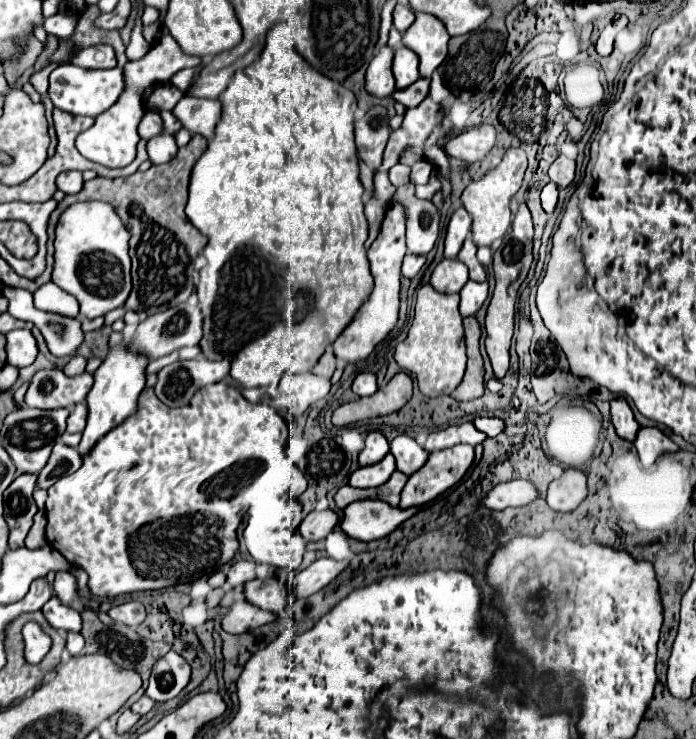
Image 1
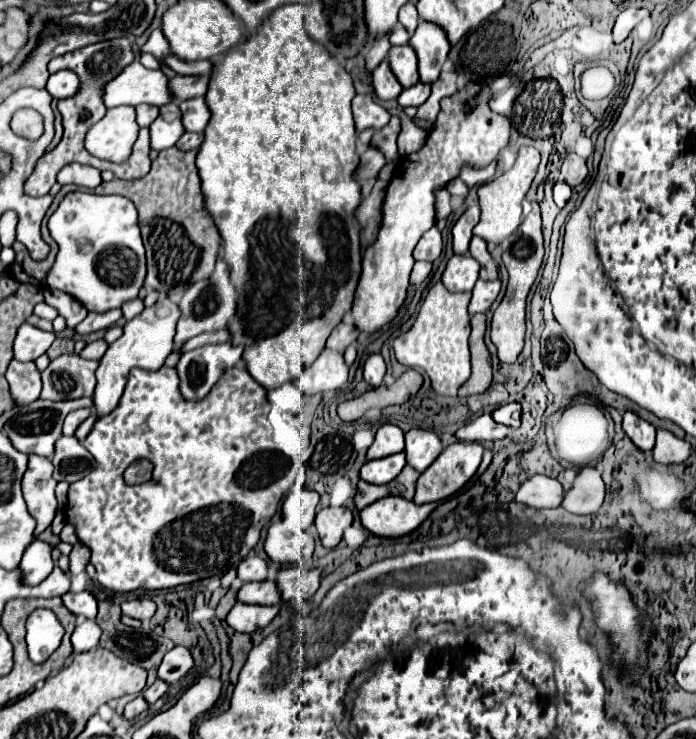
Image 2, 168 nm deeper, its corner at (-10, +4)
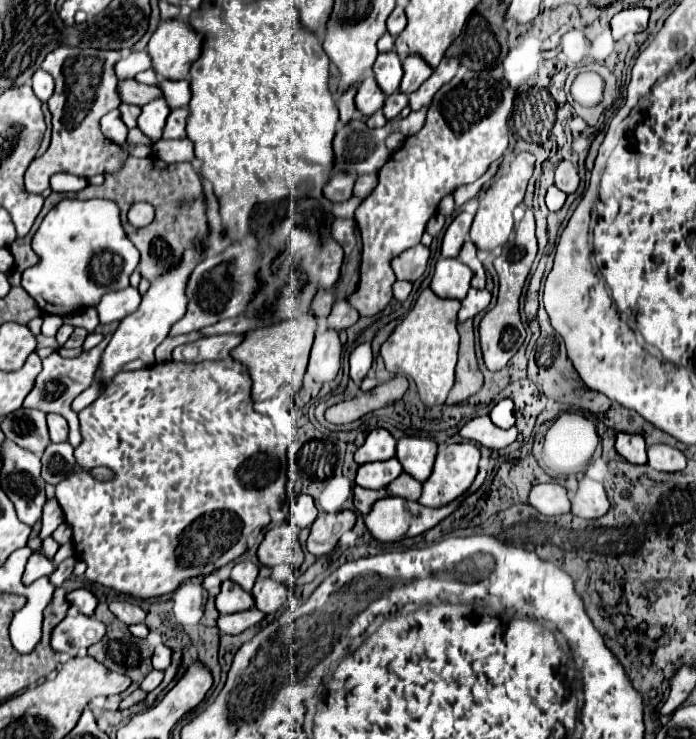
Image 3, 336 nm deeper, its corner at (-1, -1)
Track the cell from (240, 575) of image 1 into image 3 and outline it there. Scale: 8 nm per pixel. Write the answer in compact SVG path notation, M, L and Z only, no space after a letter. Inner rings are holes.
M239 561L233 569L231 569L231 575L229 579L235 581L237 585L241 585L245 591L251 591L253 589L253 583L257 579L257 573L259 573L259 567L253 565L251 561Z

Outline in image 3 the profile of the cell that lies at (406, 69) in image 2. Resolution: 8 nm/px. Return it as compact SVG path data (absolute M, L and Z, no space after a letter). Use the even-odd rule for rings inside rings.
M395 51L379 53L379 57L373 65L373 71L375 71L375 79L385 95L393 95L395 91L399 91L403 69L401 69L401 59Z

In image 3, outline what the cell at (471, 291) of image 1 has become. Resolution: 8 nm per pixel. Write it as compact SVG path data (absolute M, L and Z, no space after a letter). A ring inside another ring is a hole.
M469 289L467 297L461 301L461 309L459 309L459 321L467 321L473 319L477 313L481 313L483 309L487 309L491 301L491 293L487 289Z

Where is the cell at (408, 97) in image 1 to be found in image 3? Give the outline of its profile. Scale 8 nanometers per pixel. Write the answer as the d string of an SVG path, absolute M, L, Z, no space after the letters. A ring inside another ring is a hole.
M393 93L393 95L387 97L385 107L383 107L383 113L385 113L387 119L395 119L407 105L409 105L407 95L403 95L403 93Z

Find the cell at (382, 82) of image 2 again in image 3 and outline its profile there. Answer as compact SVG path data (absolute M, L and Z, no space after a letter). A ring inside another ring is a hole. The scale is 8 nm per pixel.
M373 75L365 77L365 81L359 85L355 95L355 105L361 115L373 115L377 109L381 109L385 103L385 93L379 89Z

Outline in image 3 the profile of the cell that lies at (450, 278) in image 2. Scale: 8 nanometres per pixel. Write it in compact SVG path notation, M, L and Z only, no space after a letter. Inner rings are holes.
M439 259L431 279L431 289L439 297L465 299L473 273L459 259Z

